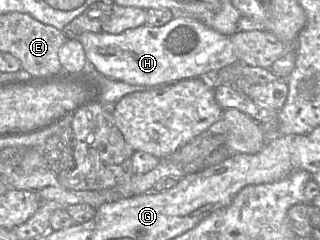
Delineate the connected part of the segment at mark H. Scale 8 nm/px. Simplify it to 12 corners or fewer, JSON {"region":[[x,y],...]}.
{"region":[[192,17],[84,32],[88,64],[130,85],[199,78],[238,62]]}

